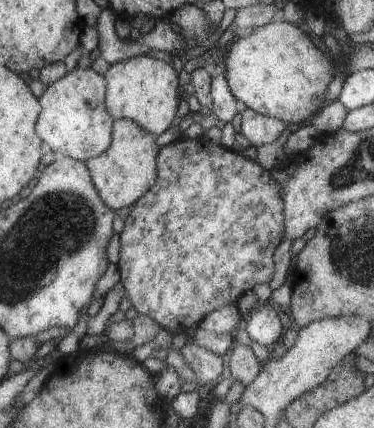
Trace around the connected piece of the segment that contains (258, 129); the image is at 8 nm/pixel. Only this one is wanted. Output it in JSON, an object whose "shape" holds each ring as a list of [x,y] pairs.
{"shape":[[[241,109],[240,133],[249,141],[253,147],[270,144],[281,134],[285,124],[277,118],[270,118],[256,114],[250,109]]]}

